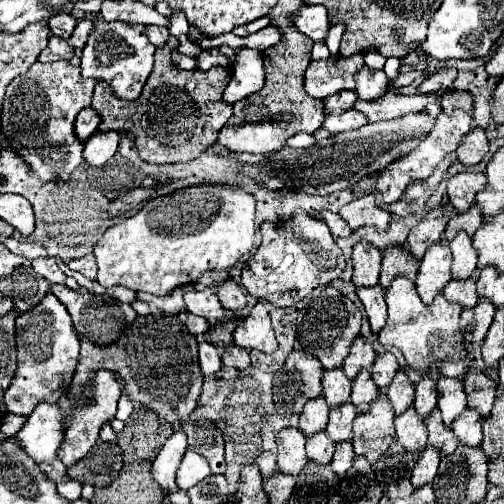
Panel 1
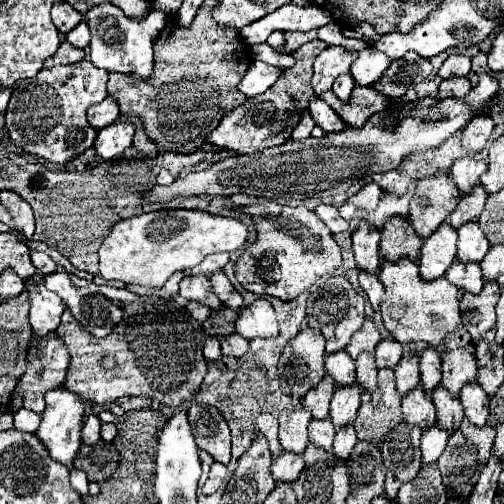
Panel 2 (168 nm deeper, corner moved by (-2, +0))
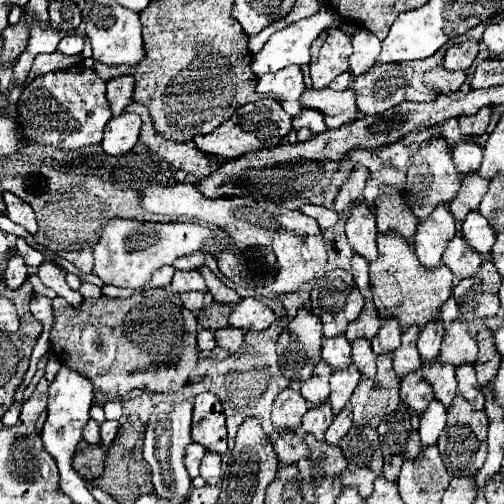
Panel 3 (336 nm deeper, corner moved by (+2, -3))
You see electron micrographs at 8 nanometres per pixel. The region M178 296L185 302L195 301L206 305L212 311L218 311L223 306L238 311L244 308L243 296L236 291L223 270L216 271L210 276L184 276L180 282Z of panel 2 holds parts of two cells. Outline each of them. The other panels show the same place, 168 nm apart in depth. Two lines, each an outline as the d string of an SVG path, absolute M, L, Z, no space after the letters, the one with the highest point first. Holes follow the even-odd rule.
M223 270L211 274L210 281L215 295L217 295L217 298L221 300L224 306L238 311L244 308L243 296L236 291Z
M206 275L184 276L180 282L178 296L185 302L195 301L201 305L206 305L212 311L218 311L224 306L213 291L210 276Z

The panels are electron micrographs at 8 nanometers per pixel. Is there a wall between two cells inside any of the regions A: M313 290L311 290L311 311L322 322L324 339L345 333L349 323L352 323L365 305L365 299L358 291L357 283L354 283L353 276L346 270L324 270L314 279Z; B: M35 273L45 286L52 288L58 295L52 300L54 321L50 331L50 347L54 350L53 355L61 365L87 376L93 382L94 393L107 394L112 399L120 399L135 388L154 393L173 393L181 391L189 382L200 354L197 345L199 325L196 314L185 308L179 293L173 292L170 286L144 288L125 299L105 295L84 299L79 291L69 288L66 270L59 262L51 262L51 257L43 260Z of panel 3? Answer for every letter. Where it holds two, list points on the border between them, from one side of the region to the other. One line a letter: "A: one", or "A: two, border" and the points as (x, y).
A: one
B: two, border (58, 297), (62, 297), (74, 306), (84, 299)

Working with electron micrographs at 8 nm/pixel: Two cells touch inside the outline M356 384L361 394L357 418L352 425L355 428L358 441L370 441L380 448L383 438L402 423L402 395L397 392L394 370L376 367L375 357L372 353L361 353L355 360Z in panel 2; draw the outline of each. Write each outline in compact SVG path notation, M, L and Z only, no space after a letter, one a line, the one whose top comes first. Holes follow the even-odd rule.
M361 353L355 360L356 384L362 393L376 392L378 388L378 367L372 353Z
M378 370L376 392L361 394L357 418L352 425L358 441L370 441L380 448L383 438L402 423L402 395L397 392L394 370Z

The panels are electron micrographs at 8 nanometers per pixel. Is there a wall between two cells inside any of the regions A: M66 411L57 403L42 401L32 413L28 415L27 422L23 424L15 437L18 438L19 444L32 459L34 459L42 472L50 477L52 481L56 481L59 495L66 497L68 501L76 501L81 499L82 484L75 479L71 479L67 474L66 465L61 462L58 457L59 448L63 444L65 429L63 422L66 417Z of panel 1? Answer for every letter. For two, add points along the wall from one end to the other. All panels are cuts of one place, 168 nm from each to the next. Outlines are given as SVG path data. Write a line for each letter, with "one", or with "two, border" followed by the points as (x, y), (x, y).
A: one

